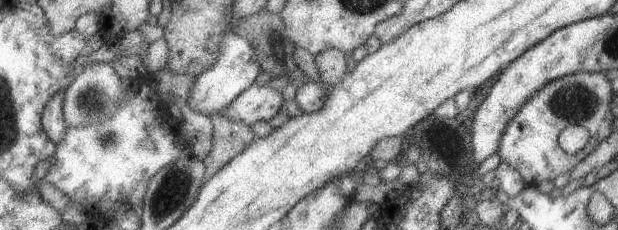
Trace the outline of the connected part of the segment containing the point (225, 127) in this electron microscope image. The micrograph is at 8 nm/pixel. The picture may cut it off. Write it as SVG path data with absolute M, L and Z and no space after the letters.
M225 117L214 120L213 127L213 144L203 159L207 167L205 182L211 181L222 167L249 149L249 146L259 139L249 125L235 123Z

